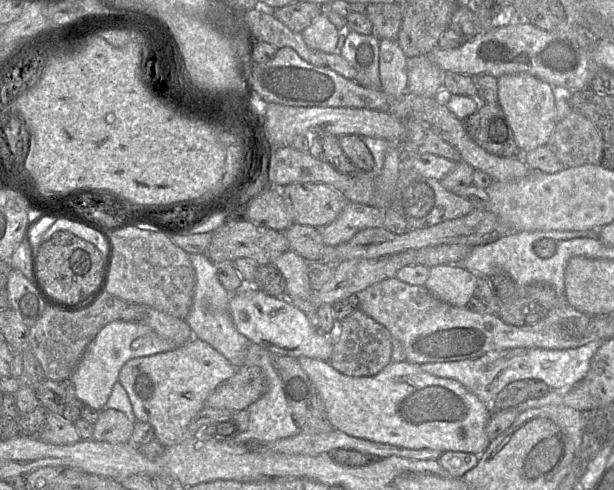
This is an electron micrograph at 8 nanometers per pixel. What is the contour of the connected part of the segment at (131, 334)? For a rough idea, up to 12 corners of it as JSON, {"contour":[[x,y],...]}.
{"contour":[[113,321],[72,373],[85,406],[103,410],[129,360],[177,346],[144,322]]}

